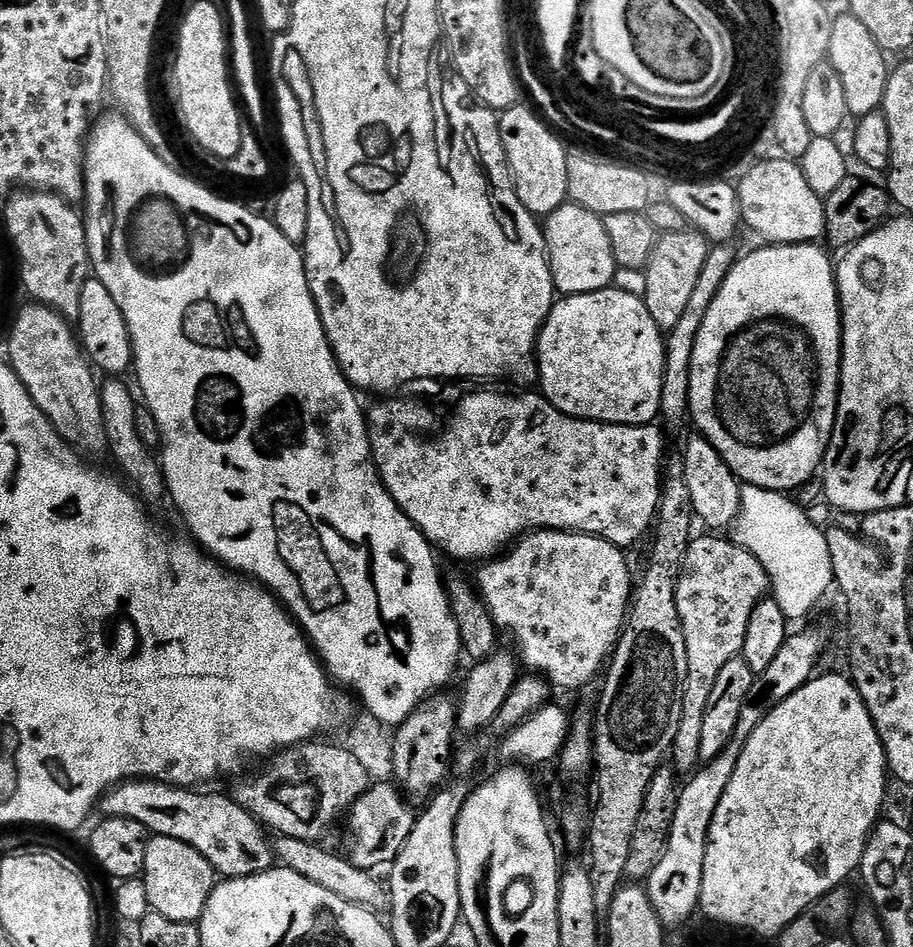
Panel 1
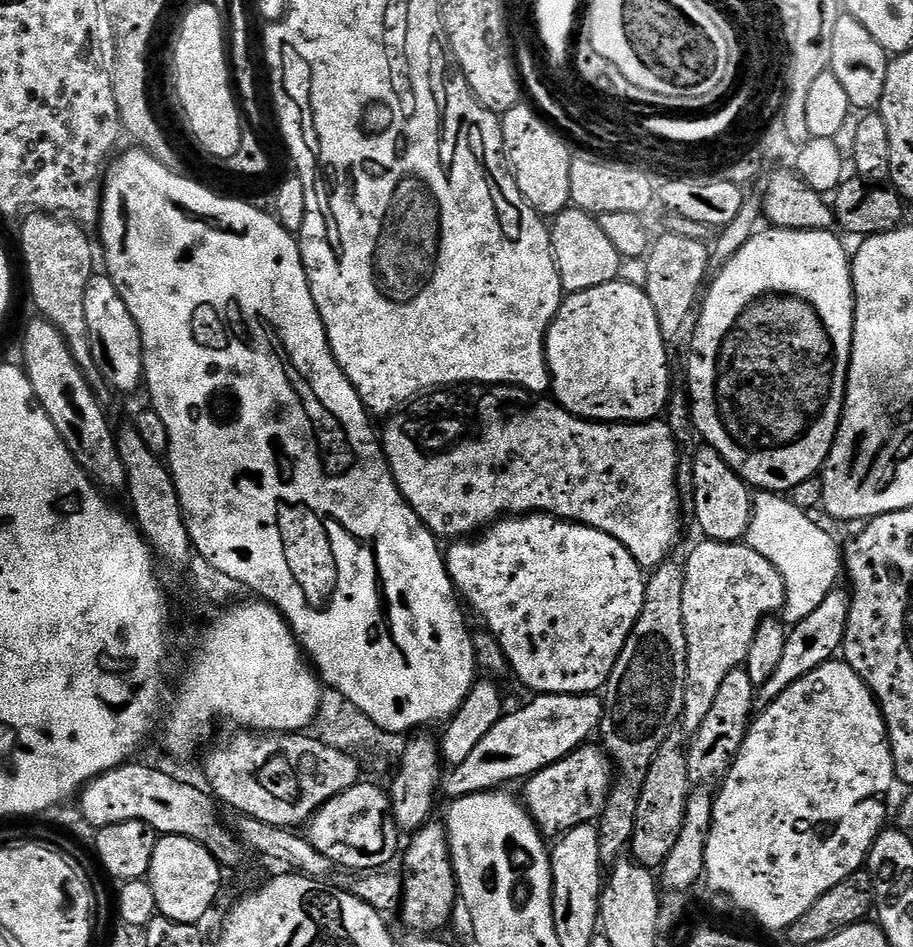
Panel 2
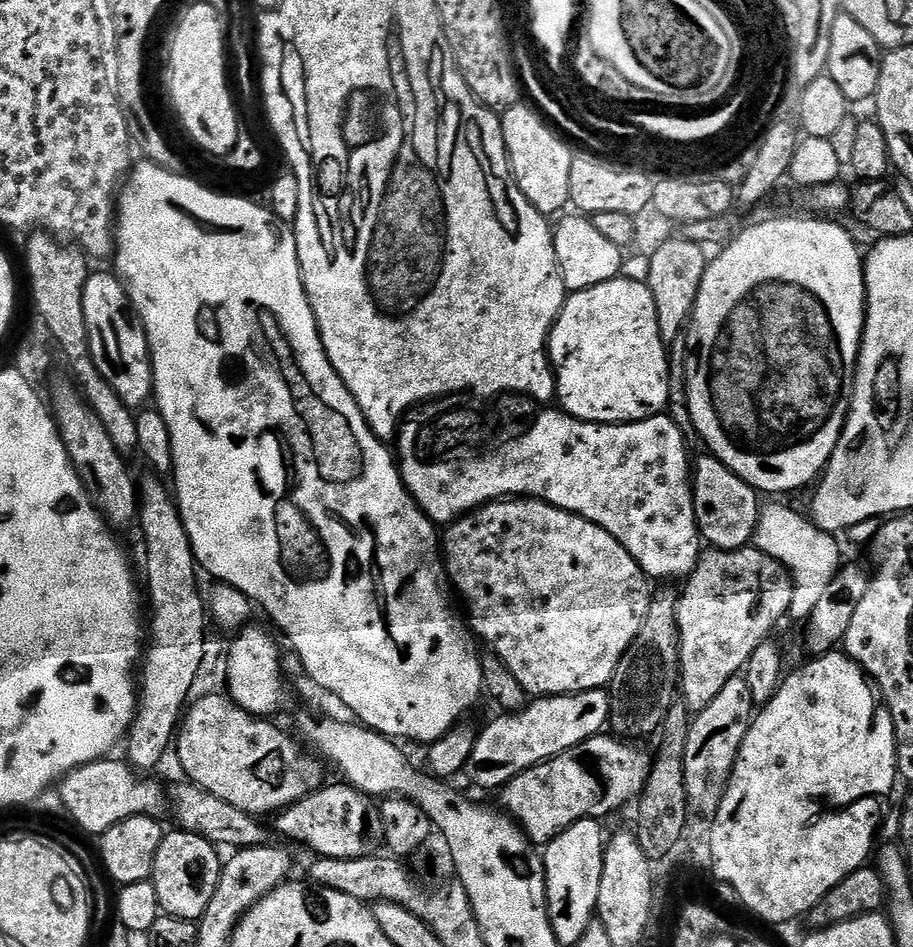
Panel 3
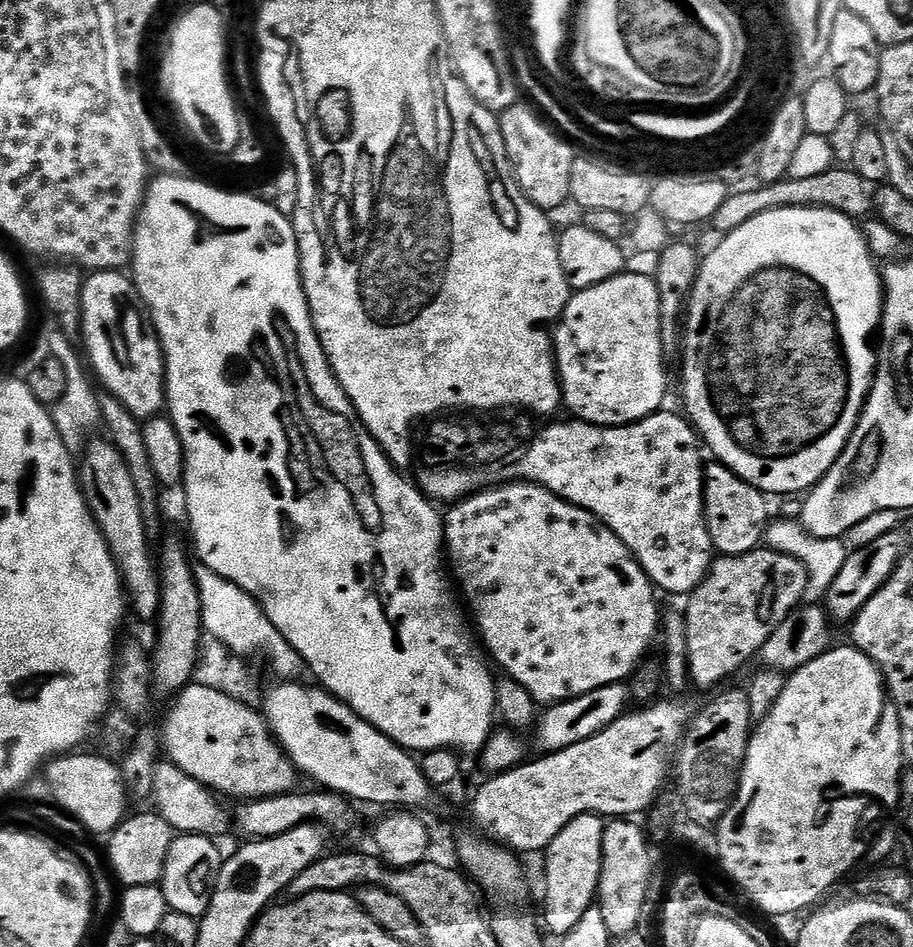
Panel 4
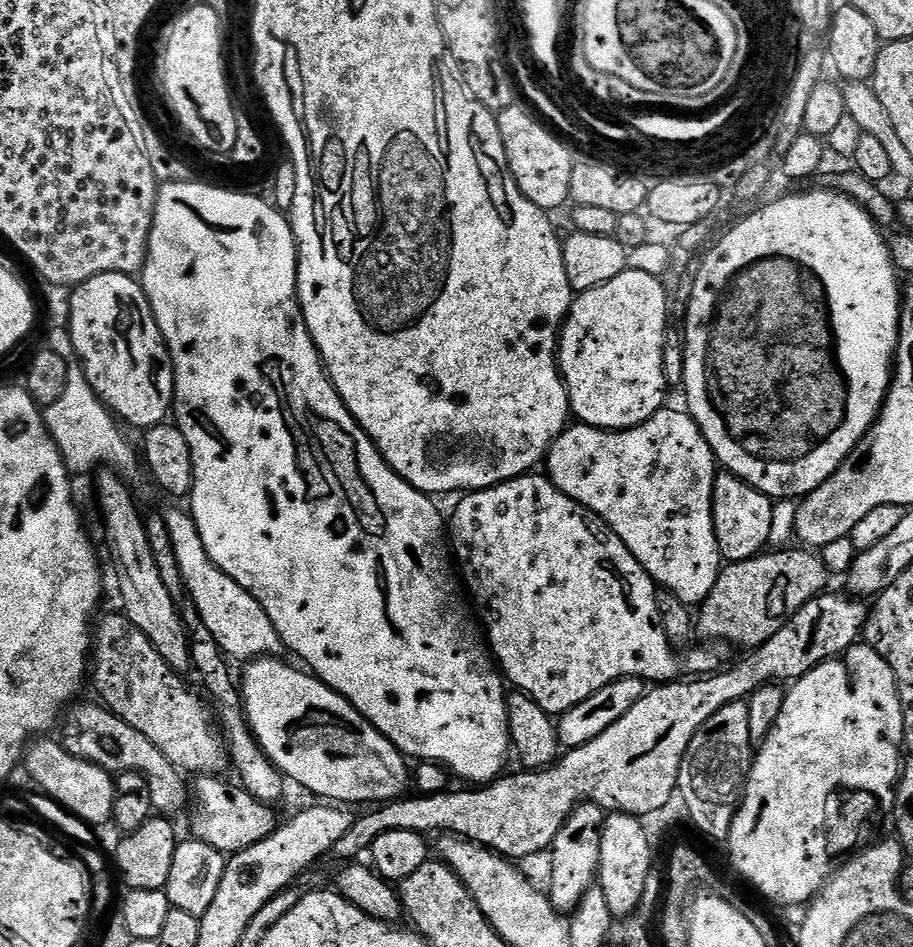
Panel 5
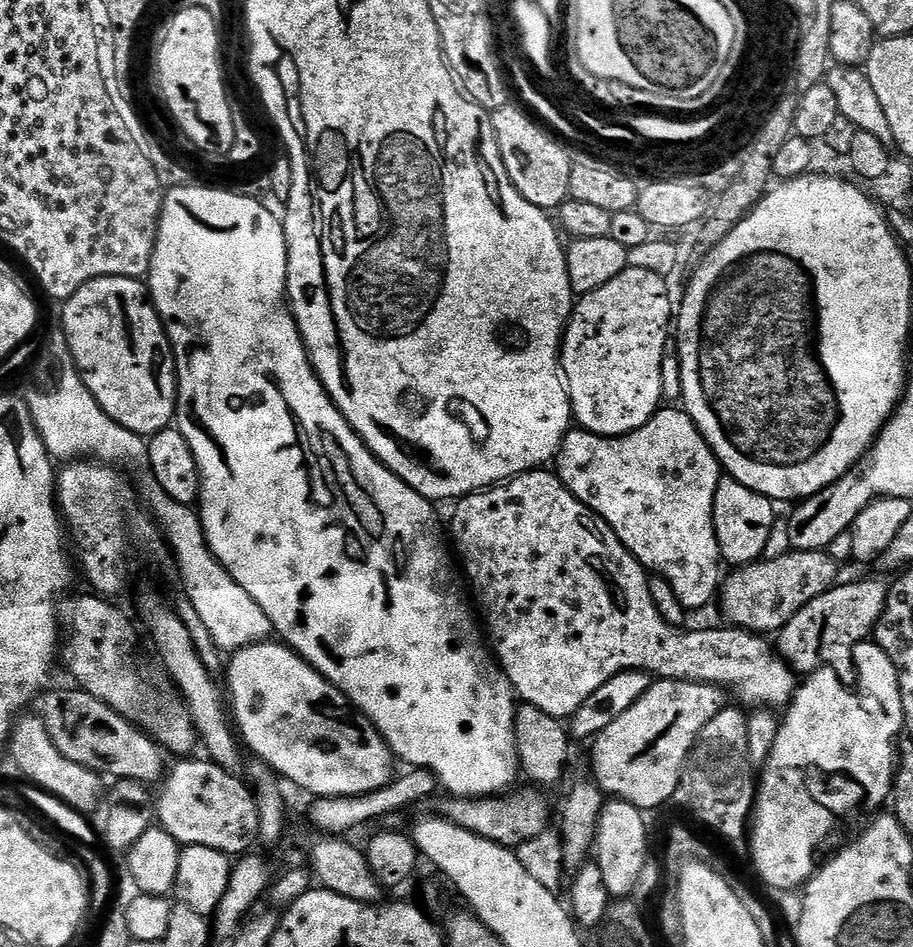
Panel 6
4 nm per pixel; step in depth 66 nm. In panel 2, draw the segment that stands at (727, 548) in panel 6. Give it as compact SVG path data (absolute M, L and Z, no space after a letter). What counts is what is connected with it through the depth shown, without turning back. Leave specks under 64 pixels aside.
M707 446L697 447L694 458L694 490L690 507L696 511L696 524L709 540L734 544L743 541L748 534L752 517L752 497L749 485L736 475L735 470L724 461L718 450Z

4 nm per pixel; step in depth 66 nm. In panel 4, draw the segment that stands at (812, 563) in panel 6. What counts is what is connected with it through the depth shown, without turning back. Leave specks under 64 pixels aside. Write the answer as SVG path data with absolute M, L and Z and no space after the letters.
M767 546L756 548L741 556L717 555L708 569L706 578L687 597L688 608L683 609L688 639L688 674L693 685L712 688L732 676L748 659L759 653L760 647L786 622L791 612L801 607L808 595L808 571L798 558L774 552Z

